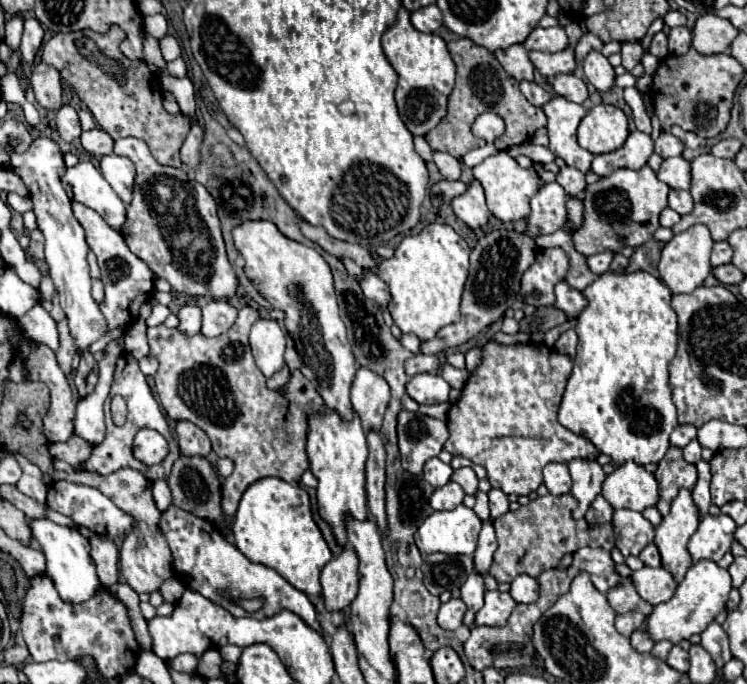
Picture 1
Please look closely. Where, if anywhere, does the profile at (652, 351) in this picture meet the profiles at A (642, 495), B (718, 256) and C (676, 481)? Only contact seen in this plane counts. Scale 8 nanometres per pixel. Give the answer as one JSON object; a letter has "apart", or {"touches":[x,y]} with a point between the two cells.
{"A":{"touches":[630,460]},"B":"apart","C":{"touches":[664,454]}}

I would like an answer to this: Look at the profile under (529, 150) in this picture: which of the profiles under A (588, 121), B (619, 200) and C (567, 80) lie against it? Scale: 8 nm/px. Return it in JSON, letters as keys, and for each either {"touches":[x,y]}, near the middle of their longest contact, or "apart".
{"A":"apart","B":"apart","C":"apart"}

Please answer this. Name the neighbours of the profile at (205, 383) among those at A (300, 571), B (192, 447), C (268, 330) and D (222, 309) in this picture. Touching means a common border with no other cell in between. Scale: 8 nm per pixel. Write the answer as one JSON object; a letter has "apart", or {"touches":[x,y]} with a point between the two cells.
{"A":{"touches":[258,480]},"B":{"touches":[201,429]},"C":{"touches":[251,350]},"D":{"touches":[224,331]}}

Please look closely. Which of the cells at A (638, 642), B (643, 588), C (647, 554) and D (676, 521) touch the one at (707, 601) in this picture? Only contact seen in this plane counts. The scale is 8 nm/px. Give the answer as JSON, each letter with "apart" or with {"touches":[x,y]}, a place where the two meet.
{"A":{"touches":[649,634]},"B":{"touches":[671,598]},"C":"apart","D":{"touches":[686,573]}}

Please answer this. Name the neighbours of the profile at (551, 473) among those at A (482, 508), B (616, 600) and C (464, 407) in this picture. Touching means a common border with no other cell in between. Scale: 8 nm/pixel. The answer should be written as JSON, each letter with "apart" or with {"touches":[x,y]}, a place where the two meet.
{"A":"apart","B":"apart","C":{"touches":[547,464]}}

